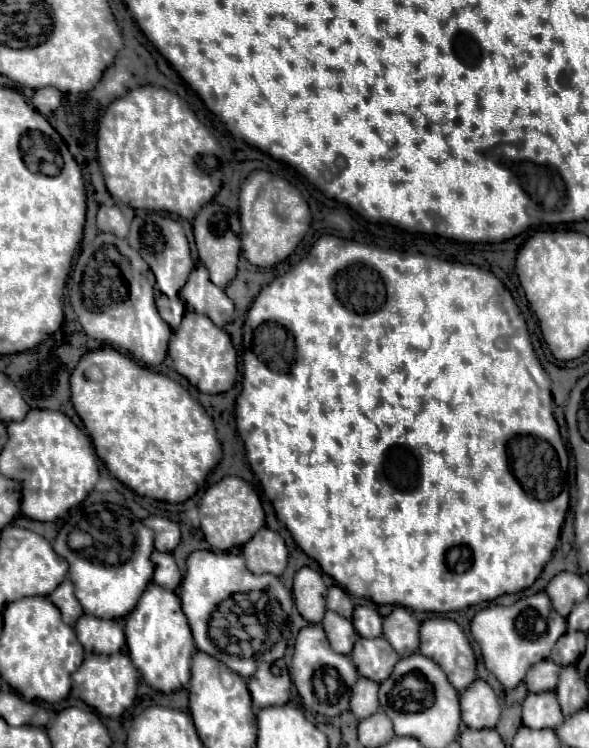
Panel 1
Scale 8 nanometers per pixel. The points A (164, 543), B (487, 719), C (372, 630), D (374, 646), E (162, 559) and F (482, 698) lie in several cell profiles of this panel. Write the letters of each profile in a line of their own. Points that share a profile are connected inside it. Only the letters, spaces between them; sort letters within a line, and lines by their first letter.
A
B F
C
D
E

